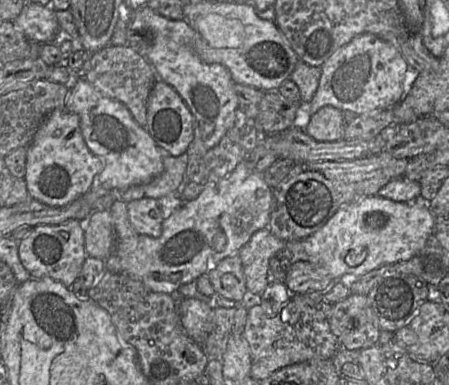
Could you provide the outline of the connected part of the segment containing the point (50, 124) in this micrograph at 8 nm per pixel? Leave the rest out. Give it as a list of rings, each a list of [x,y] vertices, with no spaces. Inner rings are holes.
[[[66,109],[52,111],[27,147],[26,181],[31,198],[48,206],[62,207],[73,202],[97,183],[102,160],[88,148],[81,132],[80,118]]]

